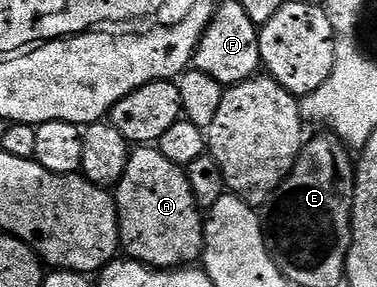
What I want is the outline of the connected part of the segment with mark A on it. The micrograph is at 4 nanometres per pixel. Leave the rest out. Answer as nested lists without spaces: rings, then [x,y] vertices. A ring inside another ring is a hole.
[[[141,145],[130,154],[127,169],[115,188],[117,220],[121,226],[121,247],[124,254],[137,259],[146,267],[176,269],[196,264],[205,249],[205,223],[203,211],[193,196],[188,174],[175,166],[156,146]]]

